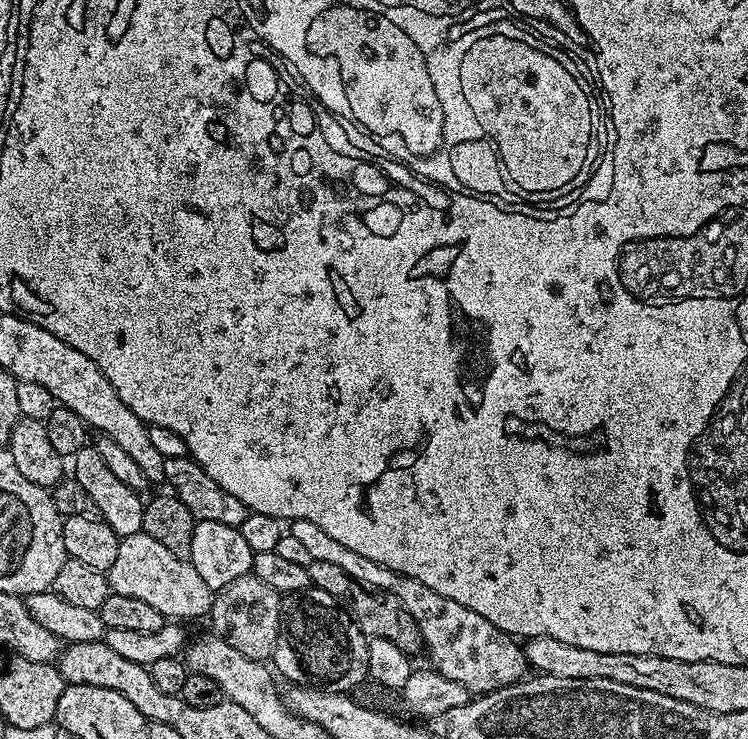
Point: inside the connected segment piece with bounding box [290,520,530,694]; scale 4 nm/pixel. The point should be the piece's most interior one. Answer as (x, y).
(464, 647)

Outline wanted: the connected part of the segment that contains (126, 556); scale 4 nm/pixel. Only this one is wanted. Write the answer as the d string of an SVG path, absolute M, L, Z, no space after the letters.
M143 530L121 539L118 558L114 558L114 566L110 566L106 575L112 592L147 602L173 621L196 620L199 616L207 617L212 611L214 590L202 582L198 570L194 570L189 561L174 558L166 546L154 542L154 538L150 538Z

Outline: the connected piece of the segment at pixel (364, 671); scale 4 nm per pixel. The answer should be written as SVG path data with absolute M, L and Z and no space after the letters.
M310 586L304 592L294 592L283 597L280 606L280 633L276 639L276 648L272 651L271 663L274 665L275 671L279 673L280 676L282 674L289 680L287 682L289 685L318 688L321 692L338 692L341 694L348 694L353 691L351 688L358 687L362 682L365 683L368 674L368 663L366 662L368 641L369 637L362 634L362 630L352 621L350 614L346 614L346 610L342 610L342 606L338 606L338 602L334 602L334 598L330 598L330 594L326 594L322 590L318 590L317 588Z

